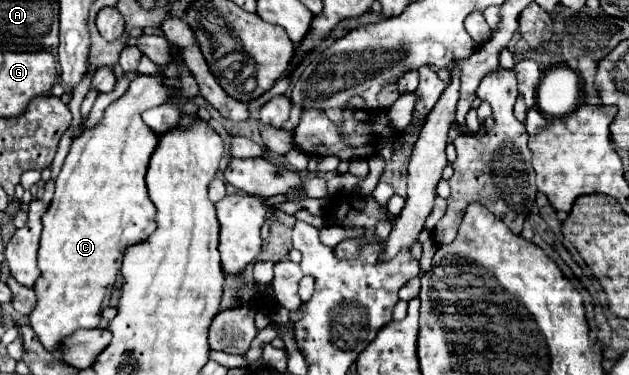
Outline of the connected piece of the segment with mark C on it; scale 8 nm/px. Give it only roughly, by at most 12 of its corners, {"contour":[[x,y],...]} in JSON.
{"contour":[[173,54],[73,140],[43,216],[29,320],[57,358],[157,228],[141,112],[193,100]]}

